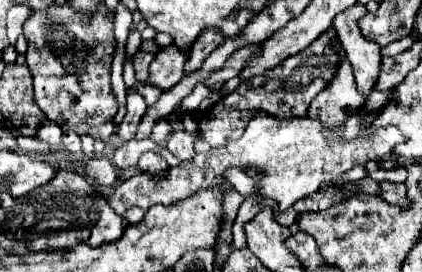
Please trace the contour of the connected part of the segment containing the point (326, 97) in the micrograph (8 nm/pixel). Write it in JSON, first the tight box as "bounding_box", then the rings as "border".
{"bounding_box":[308,47,366,129],"border":[[[338,47],[342,53],[340,61],[340,75],[332,79],[332,85],[324,89],[320,95],[316,95],[308,107],[308,117],[318,119],[324,129],[338,129],[346,121],[348,113],[344,113],[346,107],[358,109],[366,101],[360,99],[356,91],[356,83],[352,79],[352,67],[348,59],[344,59],[342,47]]]}

